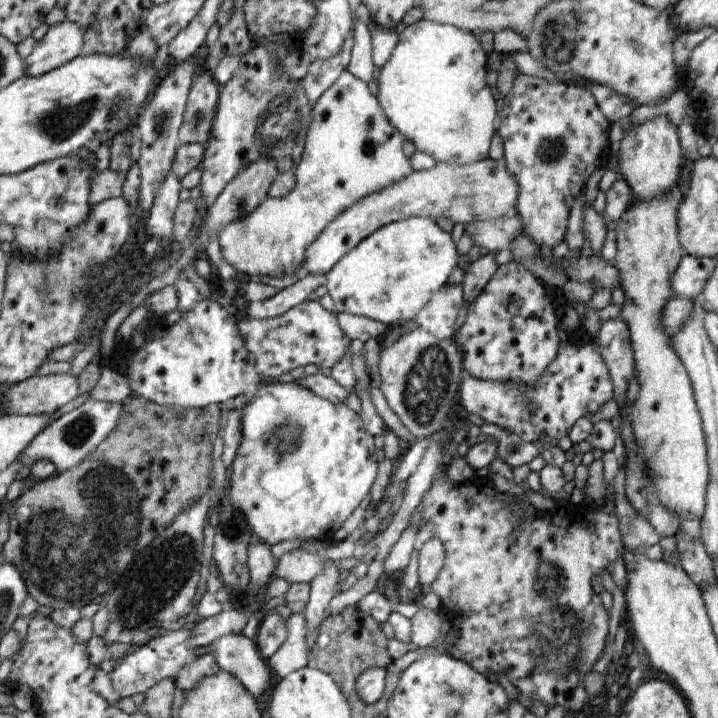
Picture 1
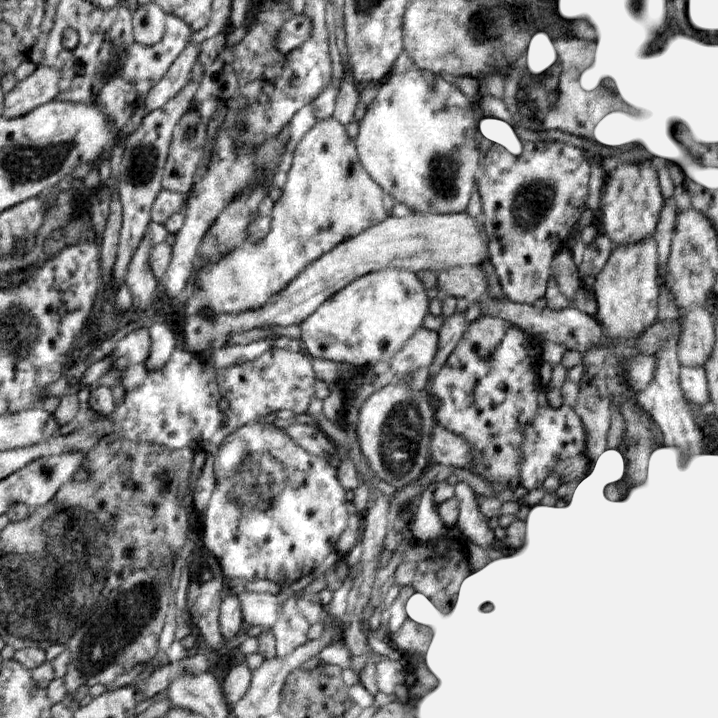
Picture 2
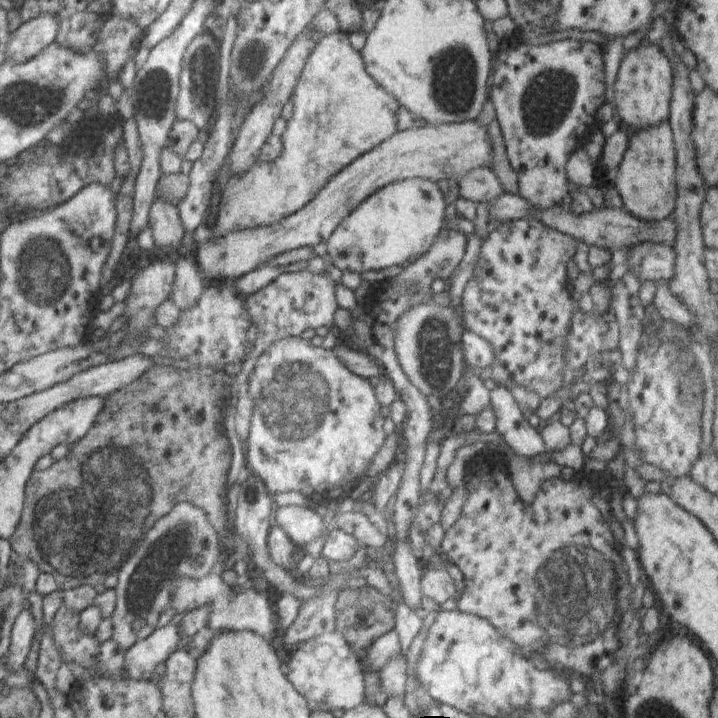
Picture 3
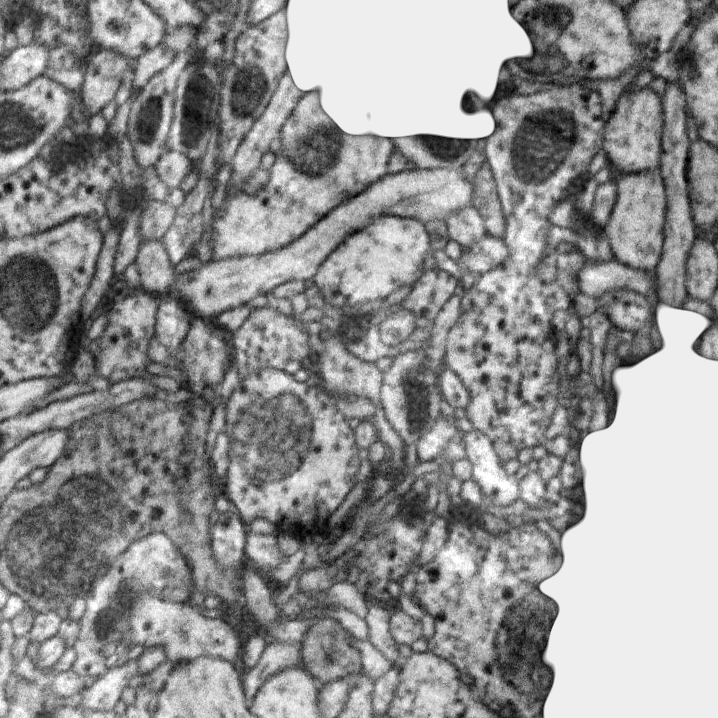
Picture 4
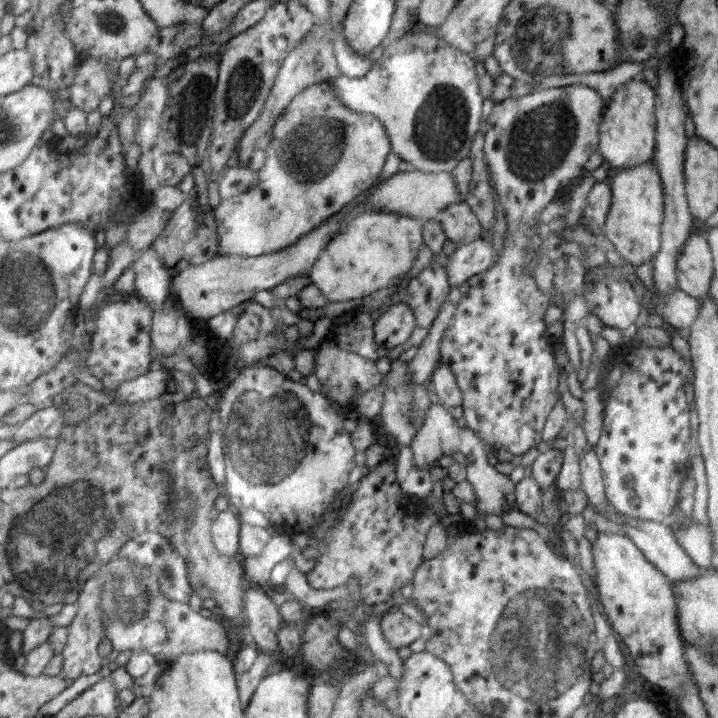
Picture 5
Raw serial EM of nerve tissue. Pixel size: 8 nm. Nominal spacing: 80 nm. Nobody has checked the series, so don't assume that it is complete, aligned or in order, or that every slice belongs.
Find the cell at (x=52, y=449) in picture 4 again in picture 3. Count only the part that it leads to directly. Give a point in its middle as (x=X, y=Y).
(x=6, y=490)

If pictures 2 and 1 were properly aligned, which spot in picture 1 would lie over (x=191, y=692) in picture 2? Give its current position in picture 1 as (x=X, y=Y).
(x=221, y=649)

